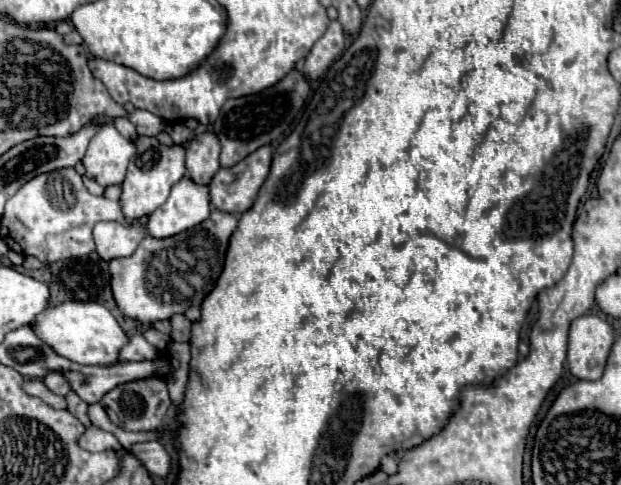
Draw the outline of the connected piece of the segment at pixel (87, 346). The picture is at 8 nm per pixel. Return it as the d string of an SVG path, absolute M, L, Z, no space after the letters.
M66 301L58 307L48 307L32 325L36 335L46 341L58 355L82 365L116 365L120 349L130 341L114 315L98 303Z

